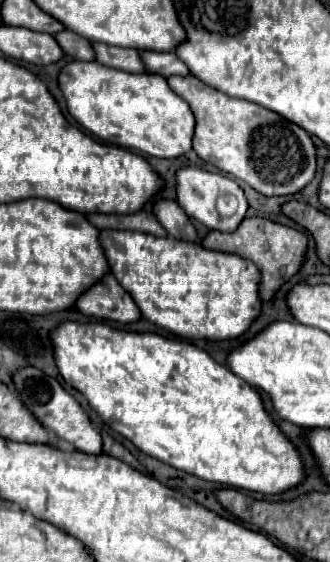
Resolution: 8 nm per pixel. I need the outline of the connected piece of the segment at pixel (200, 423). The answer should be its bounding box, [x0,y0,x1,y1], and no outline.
[51,322,305,496]

